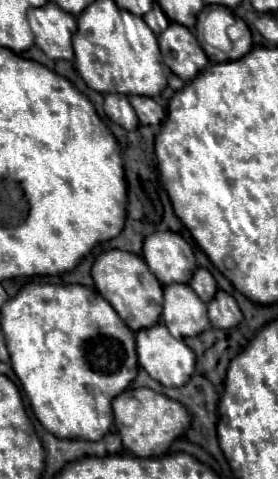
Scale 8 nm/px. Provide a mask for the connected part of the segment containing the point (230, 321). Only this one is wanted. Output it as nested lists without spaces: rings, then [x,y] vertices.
[[[218,290],[208,302],[208,318],[214,328],[232,328],[242,320],[242,312],[228,292]]]

